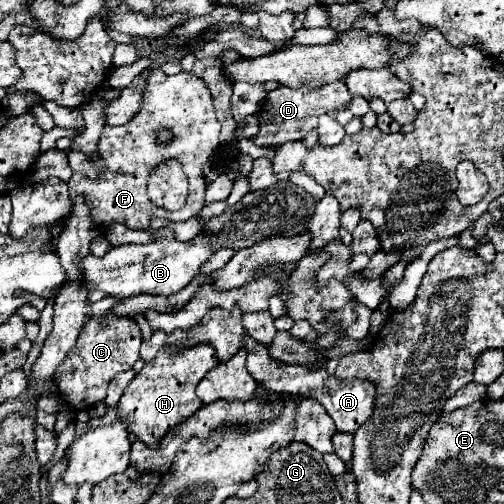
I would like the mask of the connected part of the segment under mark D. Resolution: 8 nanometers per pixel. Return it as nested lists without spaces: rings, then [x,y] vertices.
[[[332,82],[320,88],[298,88],[298,90],[288,88],[288,86],[278,86],[266,96],[266,102],[260,112],[260,120],[262,120],[260,130],[252,140],[256,146],[270,144],[274,148],[290,140],[304,140],[308,132],[316,130],[320,114],[346,110],[350,102],[352,102],[352,96],[344,82]]]

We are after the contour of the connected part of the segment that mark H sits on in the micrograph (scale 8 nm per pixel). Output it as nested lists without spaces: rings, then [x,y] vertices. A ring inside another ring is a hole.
[[[198,344],[196,348],[186,348],[184,352],[164,352],[160,350],[154,360],[150,360],[126,386],[122,398],[118,400],[118,420],[122,420],[138,440],[142,440],[150,450],[160,448],[160,440],[188,416],[202,408],[200,398],[194,394],[198,382],[218,366],[214,348],[208,344]]]

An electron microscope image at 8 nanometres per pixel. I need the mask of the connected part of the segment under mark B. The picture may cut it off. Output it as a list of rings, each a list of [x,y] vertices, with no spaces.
[[[158,230],[156,240],[150,244],[126,244],[112,248],[106,256],[86,256],[76,262],[86,276],[90,290],[102,290],[116,300],[124,300],[136,294],[172,294],[190,284],[198,274],[200,266],[212,256],[210,244],[204,242],[202,236],[196,236],[190,242],[174,240],[170,230]]]

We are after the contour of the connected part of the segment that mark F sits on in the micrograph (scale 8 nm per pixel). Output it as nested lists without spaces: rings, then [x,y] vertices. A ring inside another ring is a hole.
[[[180,72],[168,76],[162,84],[148,84],[144,90],[144,108],[124,126],[106,126],[98,142],[98,158],[88,156],[88,164],[102,162],[106,168],[98,170],[98,178],[88,178],[82,172],[74,172],[70,178],[70,198],[86,198],[90,208],[90,220],[96,228],[108,230],[112,224],[124,224],[128,228],[148,228],[156,218],[156,206],[146,196],[146,176],[156,164],[180,154],[180,162],[186,168],[189,192],[180,220],[188,220],[202,210],[204,200],[204,176],[202,168],[212,158],[220,136],[220,122],[216,120],[212,96],[202,78]],[[158,132],[172,132],[170,142],[158,142]]]

